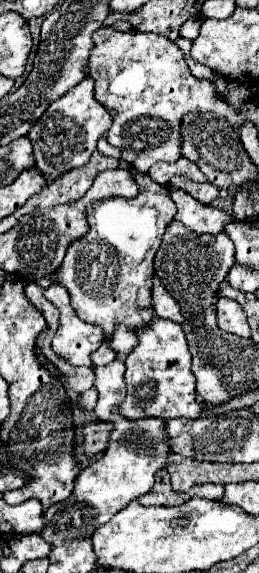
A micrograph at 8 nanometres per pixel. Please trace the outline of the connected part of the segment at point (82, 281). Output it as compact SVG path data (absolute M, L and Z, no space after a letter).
M133 168L131 174L139 184L139 196L133 200L105 198L89 204L89 232L67 248L65 260L57 270L57 282L69 290L71 306L77 316L89 324L101 326L105 332L103 344L91 354L93 366L107 366L117 358L117 352L109 344L117 326L123 324L131 330L139 330L157 318L151 304L153 256L177 208L171 196L167 196L167 186L155 184L147 174L139 174Z

